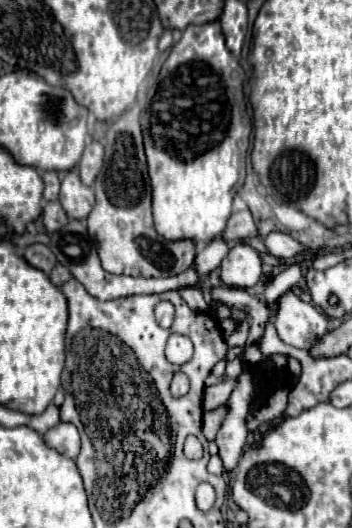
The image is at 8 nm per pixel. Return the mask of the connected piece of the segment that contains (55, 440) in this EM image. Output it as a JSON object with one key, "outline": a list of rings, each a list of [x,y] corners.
{"outline":[[[58,423],[44,435],[44,441],[48,441],[52,449],[56,449],[58,453],[64,453],[66,457],[72,457],[72,459],[78,457],[80,433],[72,423]]]}

